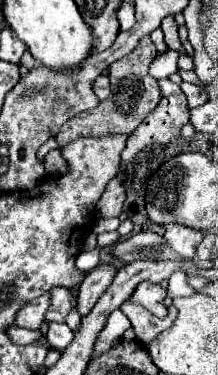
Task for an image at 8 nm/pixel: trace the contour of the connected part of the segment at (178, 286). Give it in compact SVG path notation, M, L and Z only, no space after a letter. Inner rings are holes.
M176 273L172 279L170 279L170 297L176 297L176 295L186 295L188 293L188 279L182 275L182 273Z

